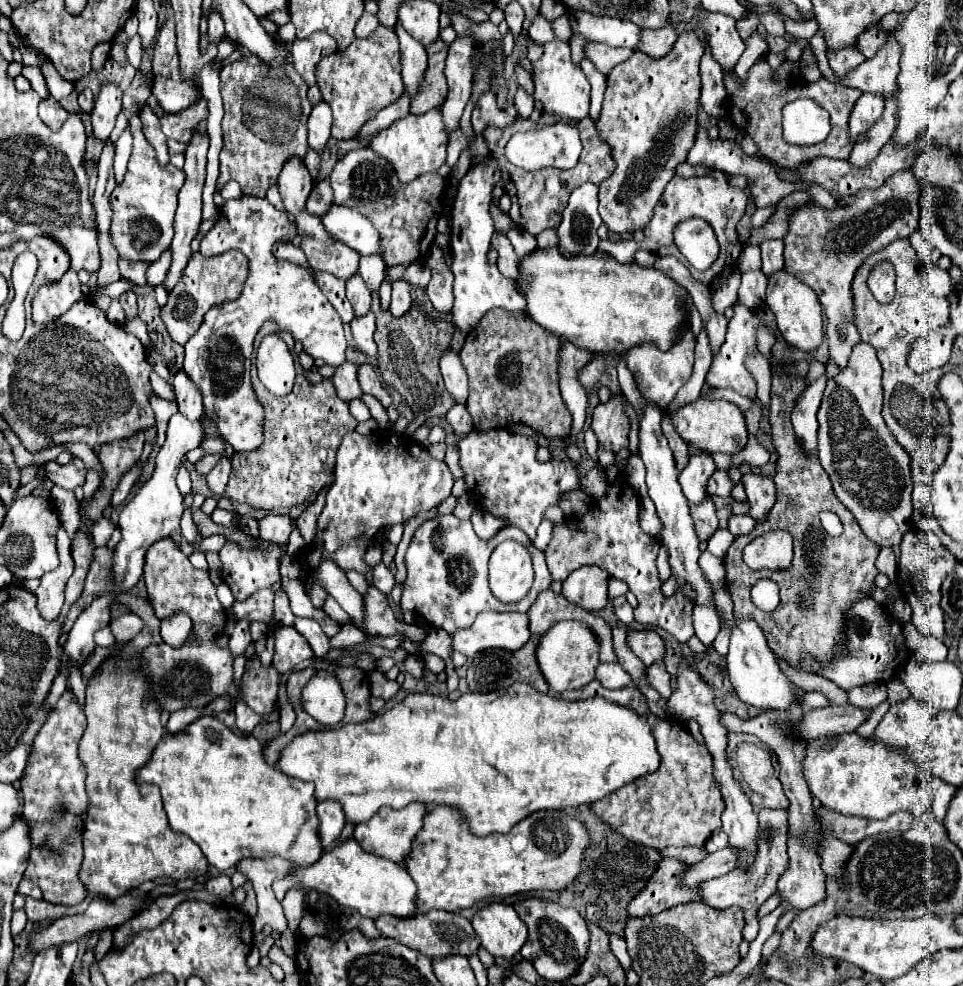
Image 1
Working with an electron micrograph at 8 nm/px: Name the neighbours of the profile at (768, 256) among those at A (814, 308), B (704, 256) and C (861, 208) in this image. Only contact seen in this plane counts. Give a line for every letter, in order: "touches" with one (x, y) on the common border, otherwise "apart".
A: touches (775, 272)
B: apart
C: touches (782, 253)

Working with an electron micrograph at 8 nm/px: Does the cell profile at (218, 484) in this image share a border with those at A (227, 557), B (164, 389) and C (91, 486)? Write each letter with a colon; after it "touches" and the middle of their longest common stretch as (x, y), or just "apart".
A: apart
B: apart
C: apart

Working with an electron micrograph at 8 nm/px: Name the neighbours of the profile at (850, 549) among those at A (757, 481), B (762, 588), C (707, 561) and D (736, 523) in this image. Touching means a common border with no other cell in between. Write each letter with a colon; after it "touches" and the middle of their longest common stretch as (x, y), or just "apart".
A: touches (773, 502)
B: touches (760, 607)
C: touches (725, 572)
D: touches (748, 533)

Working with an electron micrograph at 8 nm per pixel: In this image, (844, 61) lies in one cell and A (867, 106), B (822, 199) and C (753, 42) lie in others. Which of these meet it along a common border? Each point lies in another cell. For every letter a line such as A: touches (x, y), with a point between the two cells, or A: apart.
A: apart
B: apart
C: apart

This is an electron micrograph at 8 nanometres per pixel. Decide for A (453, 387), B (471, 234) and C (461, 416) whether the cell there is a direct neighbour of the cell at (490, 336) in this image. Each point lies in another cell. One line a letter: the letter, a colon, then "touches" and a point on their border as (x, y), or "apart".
A: touches (466, 376)
B: touches (491, 310)
C: touches (469, 415)

